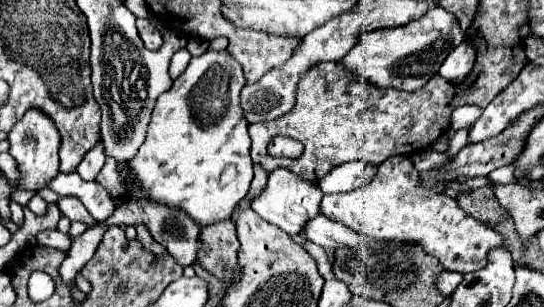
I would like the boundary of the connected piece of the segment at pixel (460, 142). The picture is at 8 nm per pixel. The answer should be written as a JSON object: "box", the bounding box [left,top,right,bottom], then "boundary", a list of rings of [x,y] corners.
{"box":[443,129,468,159],"boundary":[[[459,129],[459,131],[455,131],[455,135],[451,137],[451,143],[449,143],[449,151],[443,153],[443,155],[449,157],[449,159],[451,159],[451,155],[457,155],[457,151],[459,151],[463,145],[467,145],[468,132],[467,129]]]}

